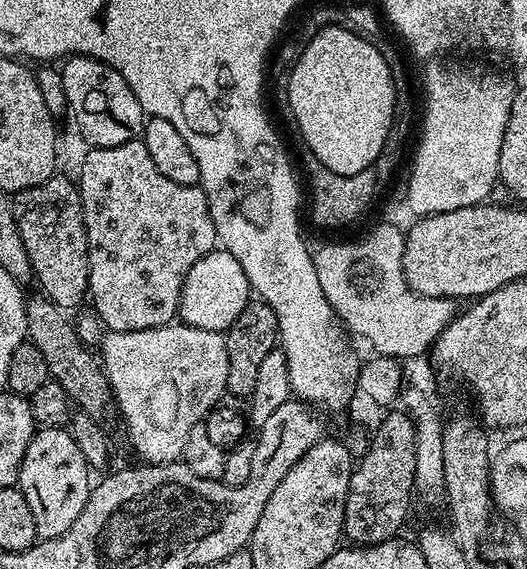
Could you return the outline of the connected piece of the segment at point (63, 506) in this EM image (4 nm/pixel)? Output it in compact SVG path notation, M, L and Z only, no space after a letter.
M37 428L30 439L30 447L26 447L26 455L22 455L18 486L22 495L26 495L26 503L30 503L30 511L34 511L37 538L57 537L74 527L74 519L78 519L82 507L86 507L90 492L88 475L88 463L67 428Z

